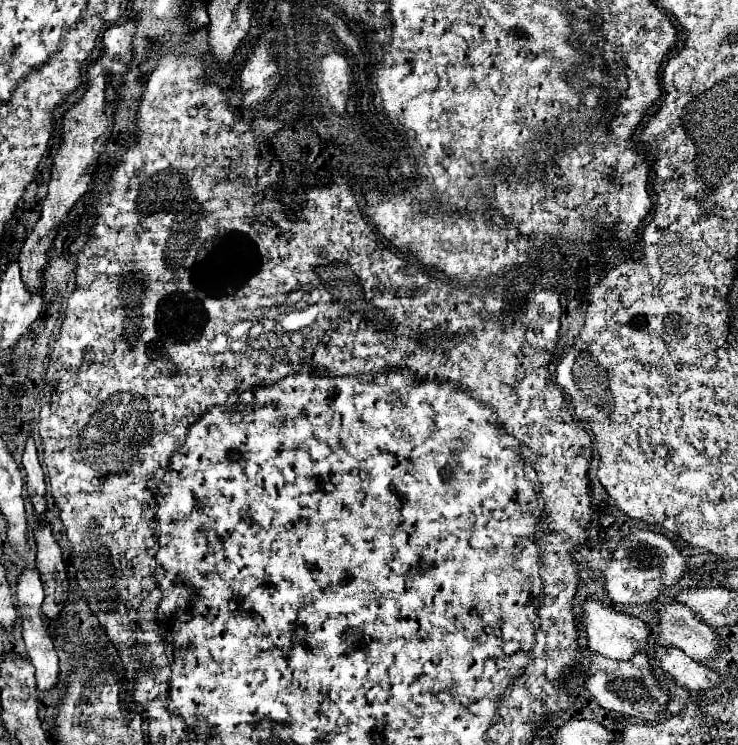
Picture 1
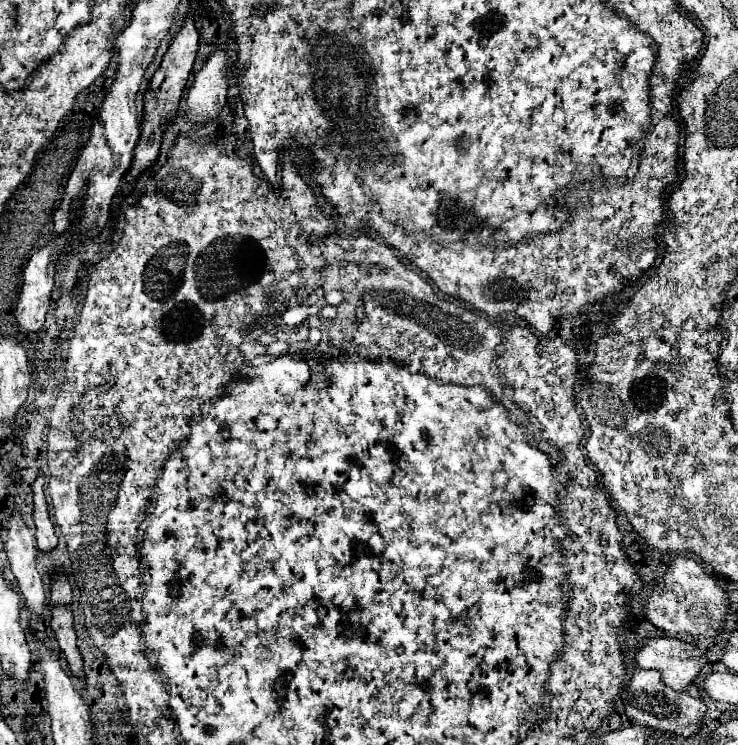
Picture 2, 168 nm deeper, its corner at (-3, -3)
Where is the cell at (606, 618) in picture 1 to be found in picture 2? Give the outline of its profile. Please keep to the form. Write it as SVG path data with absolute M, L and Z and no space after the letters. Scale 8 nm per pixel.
M666 636L646 640L636 654L636 662L640 668L660 670L662 682L672 690L688 690L708 664L704 652L694 644Z

